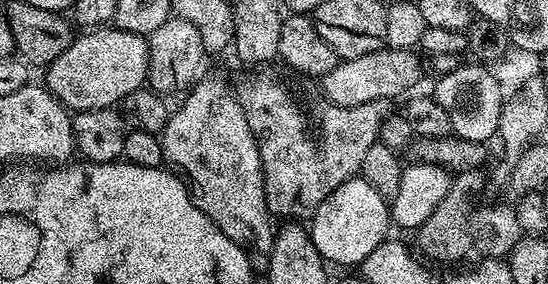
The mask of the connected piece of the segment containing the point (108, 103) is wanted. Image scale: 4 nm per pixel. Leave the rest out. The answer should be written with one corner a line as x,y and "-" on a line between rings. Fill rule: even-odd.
115,26
94,28
83,34
86,35
79,35
44,72
45,87
67,109
74,112
111,109
147,83
150,46
145,35

